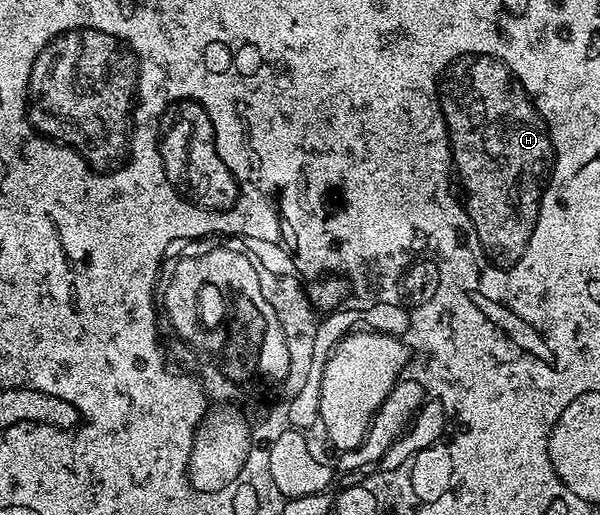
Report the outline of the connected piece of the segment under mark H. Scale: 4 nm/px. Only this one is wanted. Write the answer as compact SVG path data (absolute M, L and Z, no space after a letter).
M479 50L477 54L452 54L440 70L436 70L436 82L432 82L432 94L436 94L436 110L440 110L440 130L444 130L444 146L448 146L448 194L452 194L452 202L460 206L460 214L468 218L468 226L472 226L472 234L476 234L476 246L482 247L482 256L486 256L488 270L496 270L496 274L512 274L524 258L528 258L528 250L532 250L532 238L536 238L536 230L540 230L540 214L544 214L544 198L548 198L548 190L552 190L552 182L556 182L556 166L560 166L560 146L556 146L556 134L552 134L552 122L544 118L544 110L540 110L540 98L528 90L528 82L516 74L516 66L508 62L508 58L500 58L500 54L492 54L492 50Z

